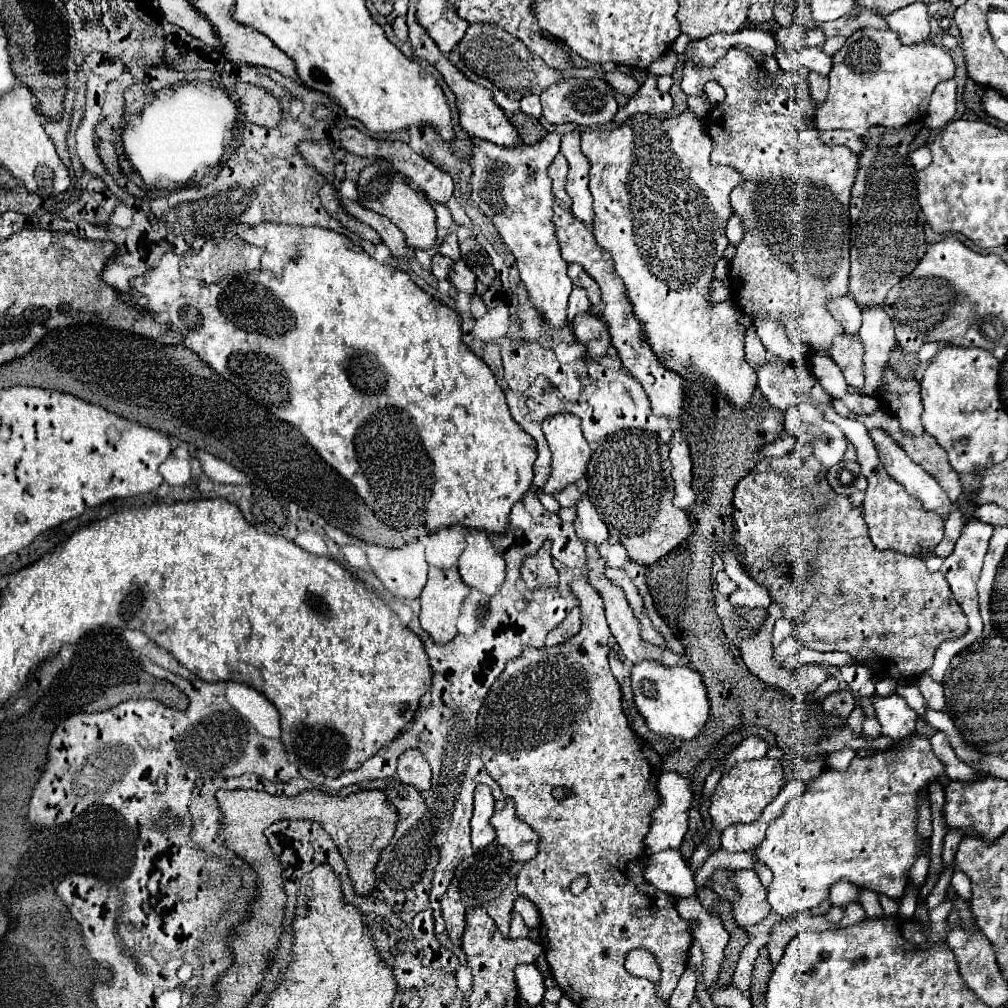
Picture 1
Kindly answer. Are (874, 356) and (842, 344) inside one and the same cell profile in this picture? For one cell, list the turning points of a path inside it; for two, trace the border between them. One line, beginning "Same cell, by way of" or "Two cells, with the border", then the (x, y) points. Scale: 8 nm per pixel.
Two cells, with the border (858, 336), (860, 342), (863, 344), (864, 374), (866, 375), (866, 383), (864, 384), (862, 393)

